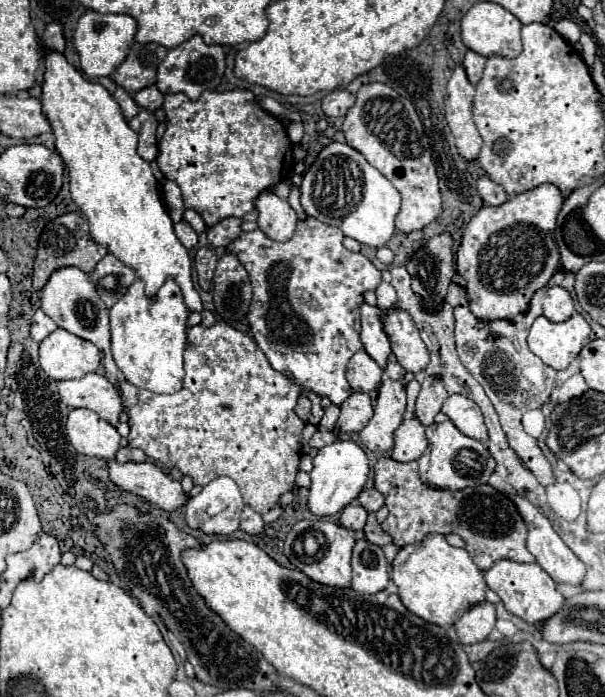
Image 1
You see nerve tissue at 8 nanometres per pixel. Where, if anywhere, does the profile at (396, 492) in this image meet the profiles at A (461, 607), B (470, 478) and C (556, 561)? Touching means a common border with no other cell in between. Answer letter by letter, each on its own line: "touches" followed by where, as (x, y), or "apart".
A: touches (424, 538)
B: touches (443, 488)
C: touches (525, 524)

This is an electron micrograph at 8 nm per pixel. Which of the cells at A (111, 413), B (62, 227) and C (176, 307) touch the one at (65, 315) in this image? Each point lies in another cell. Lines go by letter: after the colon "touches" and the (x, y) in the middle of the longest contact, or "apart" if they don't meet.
A: touches (109, 380)
B: touches (60, 268)
C: touches (110, 346)

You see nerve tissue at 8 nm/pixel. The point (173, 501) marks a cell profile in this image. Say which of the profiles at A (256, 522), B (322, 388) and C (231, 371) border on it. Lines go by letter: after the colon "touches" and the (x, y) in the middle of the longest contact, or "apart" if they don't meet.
A: apart
B: apart
C: touches (157, 463)

